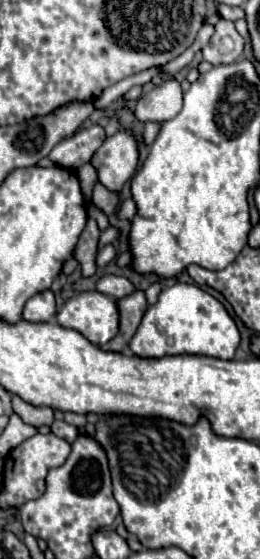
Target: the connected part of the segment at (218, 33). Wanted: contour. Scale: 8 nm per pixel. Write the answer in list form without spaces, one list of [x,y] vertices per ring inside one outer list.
[[[218,20],[214,26],[214,36],[202,48],[202,56],[210,64],[232,64],[240,58],[244,50],[244,38],[236,32],[234,24],[228,20]]]

